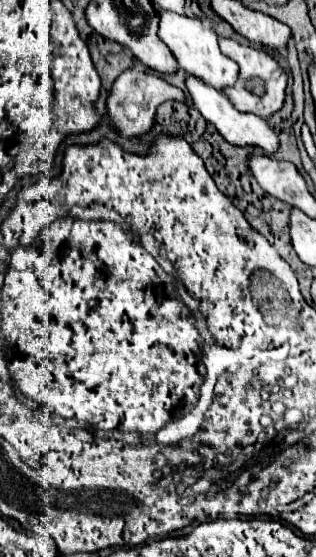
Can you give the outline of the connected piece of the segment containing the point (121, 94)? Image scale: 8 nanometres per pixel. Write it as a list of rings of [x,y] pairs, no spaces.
[[[134,68],[124,70],[118,80],[112,86],[112,92],[108,96],[108,112],[110,112],[110,122],[112,126],[122,134],[122,136],[140,136],[144,132],[150,130],[150,126],[154,124],[154,114],[156,108],[166,102],[166,100],[174,100],[186,96],[180,88],[168,84],[162,76],[156,74],[148,74],[148,72],[138,72]]]

